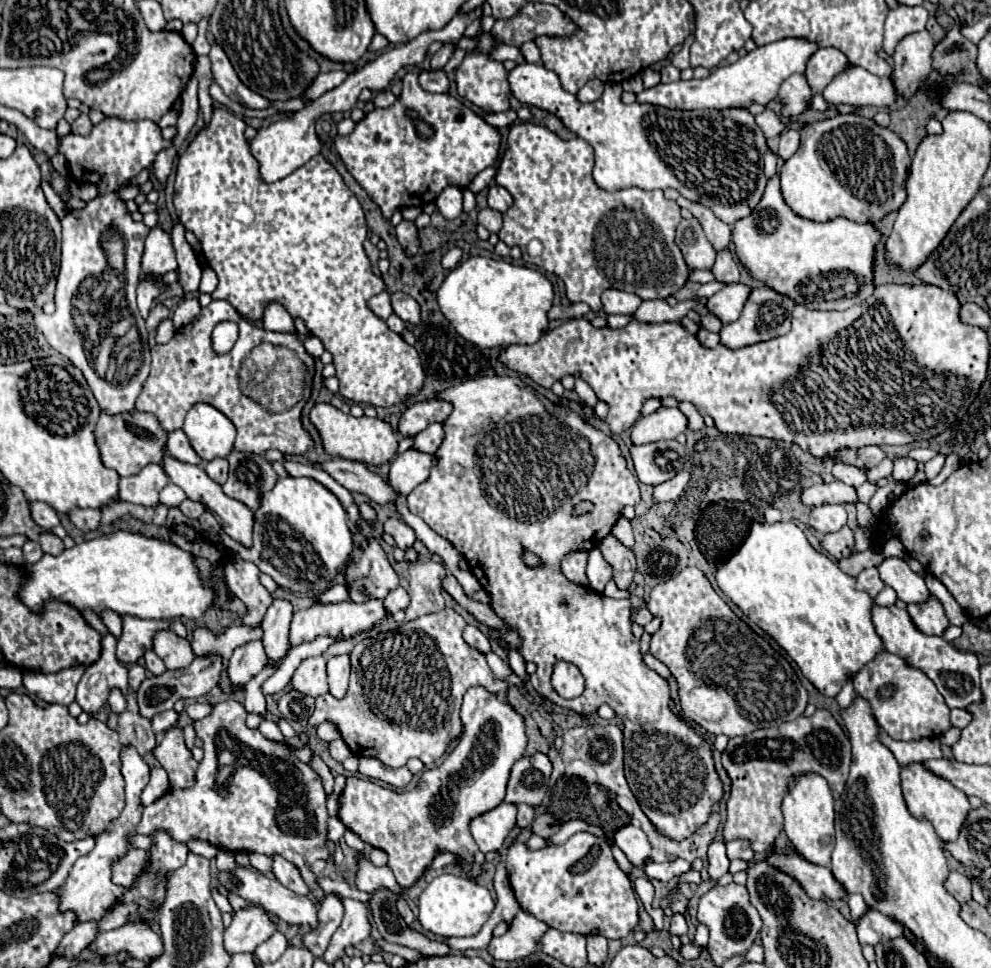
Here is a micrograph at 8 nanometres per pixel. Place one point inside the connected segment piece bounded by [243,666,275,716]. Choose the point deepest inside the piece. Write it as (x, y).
(253, 702)

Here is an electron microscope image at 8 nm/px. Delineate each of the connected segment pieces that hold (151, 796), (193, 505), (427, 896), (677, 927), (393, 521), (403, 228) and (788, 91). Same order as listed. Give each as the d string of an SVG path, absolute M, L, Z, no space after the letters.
M153 768L151 770L151 780L145 786L145 790L141 792L141 804L147 806L151 802L155 802L157 798L161 798L165 792L169 790L169 780L167 780L167 772L163 768Z
M188 498L178 507L186 517L196 520L199 519L205 511L205 507L200 502L192 501Z
M443 874L433 878L427 888L423 890L421 898L419 898L419 922L423 926L425 932L433 932L435 936L473 936L481 930L481 926L487 922L487 918L491 916L495 908L495 902L491 898L491 892L479 884L475 884L473 880L465 878L465 876L451 876L451 874Z
M673 914L673 916L671 916L671 926L669 926L669 932L671 932L671 934L677 934L677 936L687 934L687 922L685 922L683 914Z
M389 518L389 520L385 522L385 532L393 536L395 546L401 548L401 550L409 550L409 548L415 544L415 540L417 540L415 530L409 528L409 526L407 526L403 520L399 520L399 518Z
M403 220L395 230L397 230L397 240L399 240L403 252L407 256L417 256L419 250L421 250L421 240L419 240L419 234L417 234L415 224Z
M791 74L779 88L779 98L785 104L783 114L787 118L797 118L803 110L807 110L813 92L809 90L803 74Z

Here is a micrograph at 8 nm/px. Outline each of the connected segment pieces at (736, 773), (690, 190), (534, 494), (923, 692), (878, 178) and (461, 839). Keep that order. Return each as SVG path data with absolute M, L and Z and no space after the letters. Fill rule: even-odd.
M817 708L817 712L809 718L801 716L793 722L783 722L783 724L767 728L767 730L755 730L755 732L745 734L745 736L731 738L725 752L721 754L721 764L731 778L731 794L729 794L729 800L727 800L727 820L723 824L723 842L731 842L731 840L737 840L737 838L749 840L753 852L761 856L761 854L767 854L773 848L775 838L783 830L781 802L783 802L783 798L789 790L789 784L791 784L793 776L809 774L809 772L819 774L827 780L833 798L839 798L843 788L845 788L847 776L849 776L851 744L849 744L849 738L845 736L843 728L833 718L833 714L825 708Z
M517 64L509 74L507 82L511 86L513 96L527 106L535 106L547 112L553 112L563 120L563 124L575 132L579 138L587 140L595 150L595 168L593 178L599 188L607 192L623 190L637 186L641 190L665 190L675 188L681 196L691 202L699 202L713 210L713 214L725 224L733 226L737 220L749 216L753 208L759 204L767 178L763 174L763 154L767 150L765 136L761 128L755 124L755 118L749 110L667 110L651 104L623 104L621 102L621 84L607 82L605 92L597 102L583 104L577 96L565 92L559 84L557 74L545 70L541 64Z
M485 376L485 378L477 378L477 380L467 380L467 382L461 382L457 386L451 386L451 388L445 388L437 394L433 394L435 400L443 400L443 402L449 402L453 406L451 414L445 418L443 422L443 430L445 430L445 436L443 436L443 442L439 446L439 450L435 452L435 460L433 460L433 468L431 468L431 476L427 478L427 482L419 484L407 498L407 506L413 514L421 516L427 526L431 530L435 530L439 536L443 536L445 540L449 540L461 554L463 558L469 562L469 568L471 572L475 574L475 578L481 582L481 586L487 590L491 602L489 606L495 610L495 614L505 622L509 624L513 630L519 632L521 636L521 648L519 648L519 654L529 660L529 662L535 662L537 664L537 671L529 676L529 682L541 696L545 696L551 704L557 704L561 708L569 708L577 714L593 714L601 704L609 704L615 714L623 720L625 724L625 776L627 776L627 782L629 782L629 788L633 790L639 806L643 808L643 812L647 814L647 818L657 826L657 830L661 830L661 834L665 836L671 836L671 838L677 838L677 840L683 840L685 834L693 834L693 830L697 830L697 826L703 826L705 824L705 818L709 818L711 810L713 810L713 804L721 800L723 796L723 788L721 788L721 780L715 772L715 766L713 766L713 756L711 756L711 746L701 738L697 736L683 720L679 720L671 710L669 710L669 684L663 676L659 676L657 672L653 672L651 668L645 666L643 658L641 658L641 652L639 652L639 640L633 636L631 632L631 602L625 598L625 600L613 600L613 598L607 598L605 594L597 594L593 592L591 588L585 588L585 586L577 586L573 582L569 582L563 574L561 574L561 560L565 554L569 552L575 552L575 550L591 550L595 546L599 546L599 542L611 532L613 524L619 520L621 516L621 510L625 506L635 506L639 504L641 496L639 496L639 480L635 474L631 474L627 470L627 462L625 458L621 456L619 452L619 446L615 444L615 440L611 440L609 436L605 436L603 432L595 430L593 426L589 426L587 422L583 422L579 418L579 414L575 414L573 410L567 410L567 408L561 408L561 406L555 406L553 402L549 402L545 396L539 396L535 390L531 390L529 386L523 384L523 380L519 376ZM579 502L591 502L593 504L593 512L587 512L587 514L581 514L581 516L575 516L573 514L573 506L577 506ZM523 552L533 552L537 554L537 558L541 558L541 566L527 566L523 562ZM559 660L569 660L573 662L577 668L581 668L581 674L585 676L585 692L575 698L575 700L565 700L561 698L553 686L551 686L551 672L553 672L553 664L559 662Z
M881 652L875 660L865 664L863 672L859 672L853 678L853 686L855 686L855 692L871 704L871 714L873 714L877 726L883 732L887 732L893 740L909 742L909 740L919 740L919 738L937 738L951 726L949 708L945 706L945 700L941 698L941 694L937 694L937 688L933 686L933 682L929 682L929 678L925 678L925 674L921 674L921 670L913 670L913 668L905 666L905 662L901 662L901 658L897 658L889 652Z
M839 114L801 130L799 150L779 172L781 192L785 204L801 218L827 222L843 216L859 224L875 224L905 202L909 166L907 146L895 132L859 114Z
M469 688L465 694L463 706L461 706L461 722L463 722L463 734L453 748L453 752L443 760L441 766L427 770L417 786L407 792L395 792L391 788L383 788L371 780L363 780L357 776L349 776L347 784L339 796L339 820L355 832L365 844L385 850L389 856L389 868L397 878L397 884L407 890L415 886L423 872L431 866L433 858L443 852L453 852L459 858L459 866L463 872L471 870L473 856L477 852L477 844L469 832L469 824L473 818L493 810L499 806L505 798L505 786L509 780L511 766L523 756L525 746L527 746L527 736L525 736L525 724L523 718L505 702L499 700L497 696L489 694L487 690Z

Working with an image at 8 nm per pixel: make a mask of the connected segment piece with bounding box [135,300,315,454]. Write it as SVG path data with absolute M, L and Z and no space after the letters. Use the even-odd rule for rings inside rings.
M213 300L207 308L201 308L201 312L197 314L197 318L191 324L179 328L169 344L165 344L165 346L155 344L151 348L151 358L153 358L151 374L145 382L145 390L139 394L139 398L135 402L135 408L141 412L153 412L159 418L161 426L167 432L173 432L183 426L185 414L189 412L189 408L193 404L207 402L207 404L215 406L217 410L221 410L237 428L237 438L235 438L233 450L249 452L249 454L261 454L271 448L279 450L283 454L305 454L305 452L313 450L313 440L303 430L303 424L301 424L301 408L311 396L311 380L306 381L308 388L304 388L301 402L297 402L291 410L285 410L285 412L265 410L259 402L245 396L239 388L239 368L241 368L243 360L249 356L249 352L255 346L263 344L263 342L269 342L273 346L285 346L285 348L293 350L297 354L297 358L301 360L301 364L305 366L305 372L313 376L315 360L305 352L297 334L267 332L267 330L255 326L253 322L239 318L237 310L233 310L233 306L229 306L229 302ZM227 320L239 324L239 338L227 354L217 354L211 348L211 332L217 324L227 322Z

